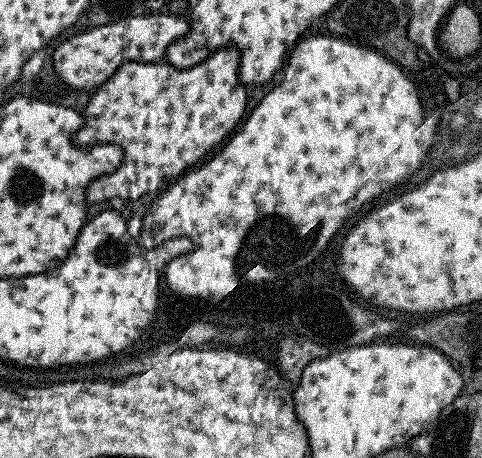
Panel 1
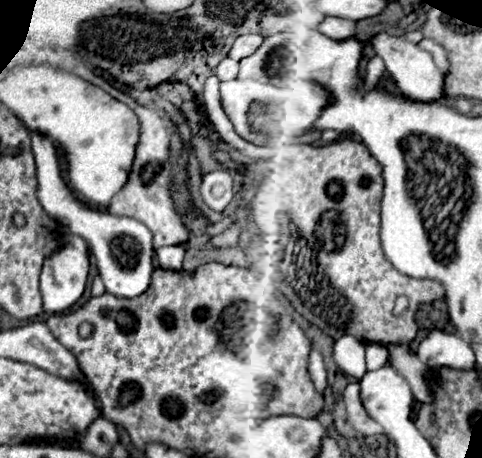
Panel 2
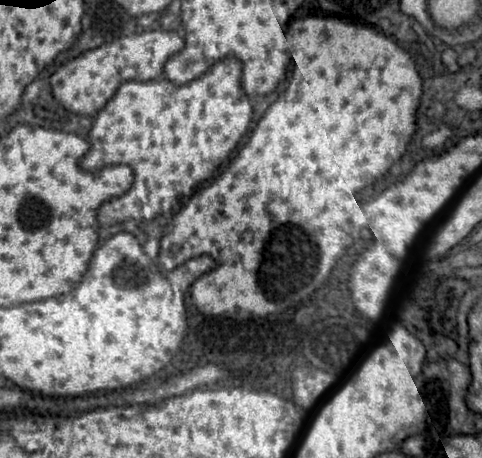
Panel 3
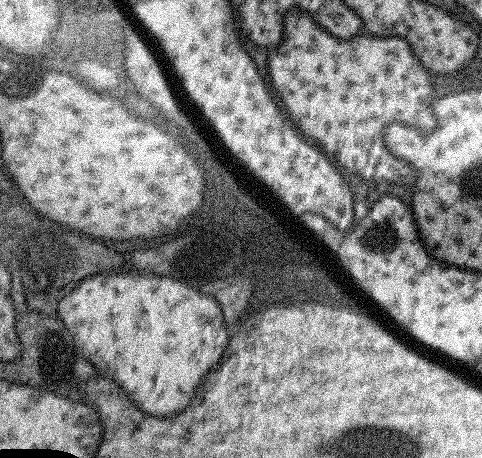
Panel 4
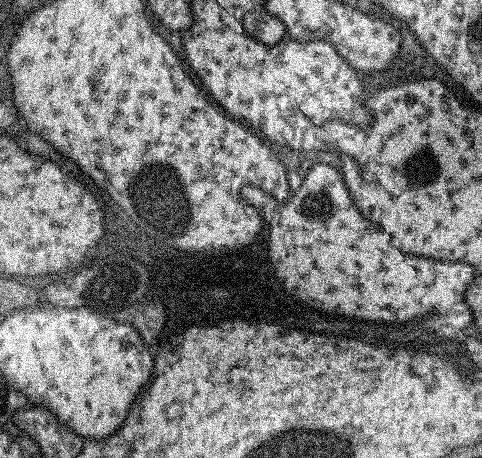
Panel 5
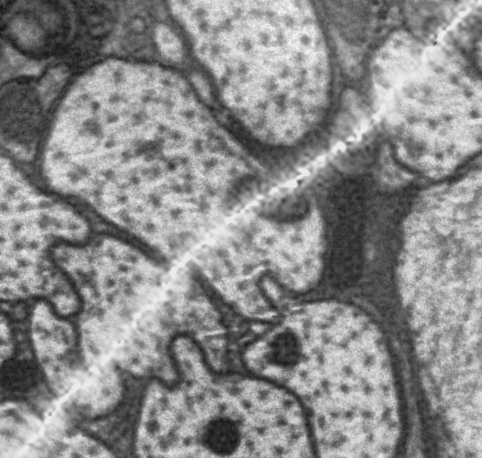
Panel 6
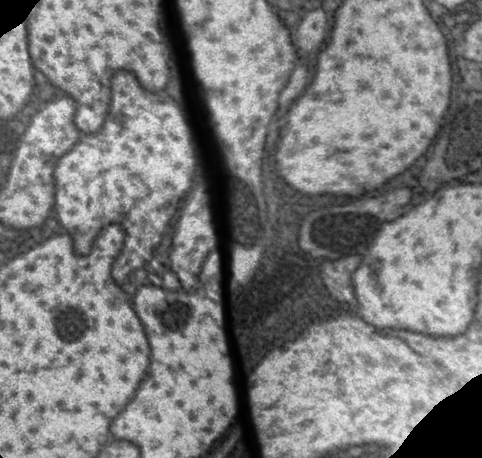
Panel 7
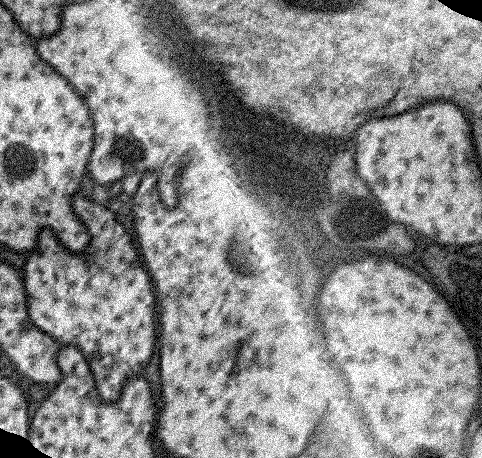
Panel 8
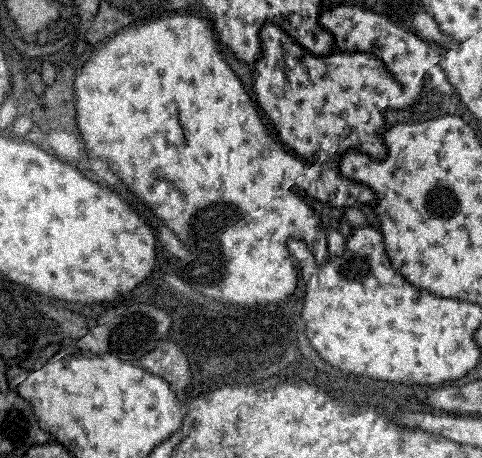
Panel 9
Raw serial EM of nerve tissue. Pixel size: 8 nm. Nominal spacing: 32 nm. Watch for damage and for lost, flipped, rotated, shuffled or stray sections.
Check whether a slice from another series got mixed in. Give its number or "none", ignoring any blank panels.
2

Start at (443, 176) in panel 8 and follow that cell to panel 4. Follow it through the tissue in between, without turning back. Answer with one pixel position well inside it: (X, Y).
(143, 331)

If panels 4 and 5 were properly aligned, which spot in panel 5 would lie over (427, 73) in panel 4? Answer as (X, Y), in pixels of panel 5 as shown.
(357, 72)

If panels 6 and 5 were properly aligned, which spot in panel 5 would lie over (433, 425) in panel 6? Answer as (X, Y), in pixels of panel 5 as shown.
(397, 353)

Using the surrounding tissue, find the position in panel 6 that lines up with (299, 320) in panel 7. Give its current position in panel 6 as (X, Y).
(391, 232)

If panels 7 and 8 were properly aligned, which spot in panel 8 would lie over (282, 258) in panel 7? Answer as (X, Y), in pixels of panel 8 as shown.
(291, 205)

